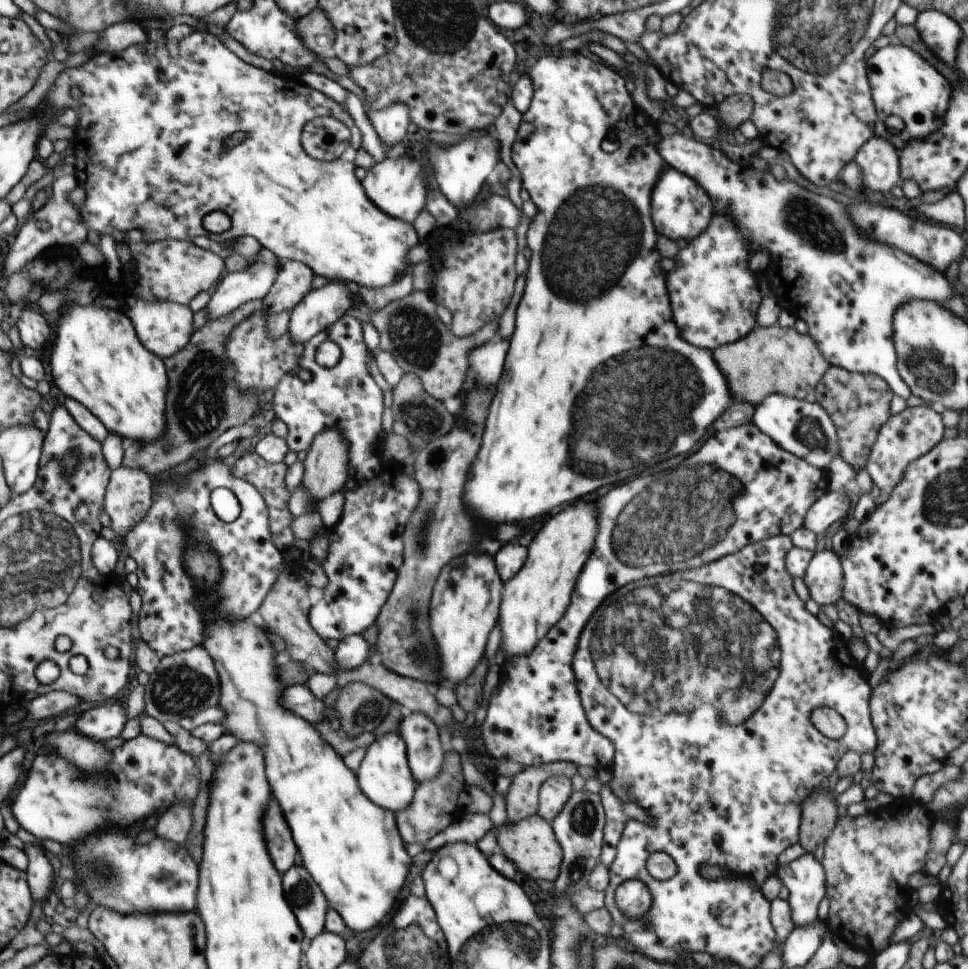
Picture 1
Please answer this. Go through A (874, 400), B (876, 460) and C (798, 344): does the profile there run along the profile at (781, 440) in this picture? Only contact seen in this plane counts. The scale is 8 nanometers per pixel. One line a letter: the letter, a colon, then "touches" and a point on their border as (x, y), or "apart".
A: touches (832, 422)
B: apart
C: touches (780, 394)

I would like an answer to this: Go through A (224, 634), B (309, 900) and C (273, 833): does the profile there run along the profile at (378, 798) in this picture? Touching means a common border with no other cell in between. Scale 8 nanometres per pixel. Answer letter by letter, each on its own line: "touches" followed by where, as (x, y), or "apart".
A: touches (369, 798)
B: apart
C: apart

